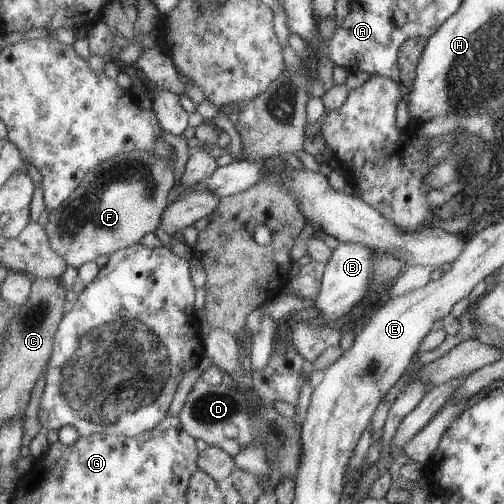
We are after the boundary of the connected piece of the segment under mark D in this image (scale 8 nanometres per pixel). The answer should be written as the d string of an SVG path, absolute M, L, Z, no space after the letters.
M199 376L179 418L195 440L203 440L209 446L225 449L234 457L247 450L253 442L263 442L271 471L278 471L281 476L295 481L303 458L302 429L292 419L281 416L273 404L261 397L249 400L249 394L251 390L241 390L229 381L221 385L209 385Z

